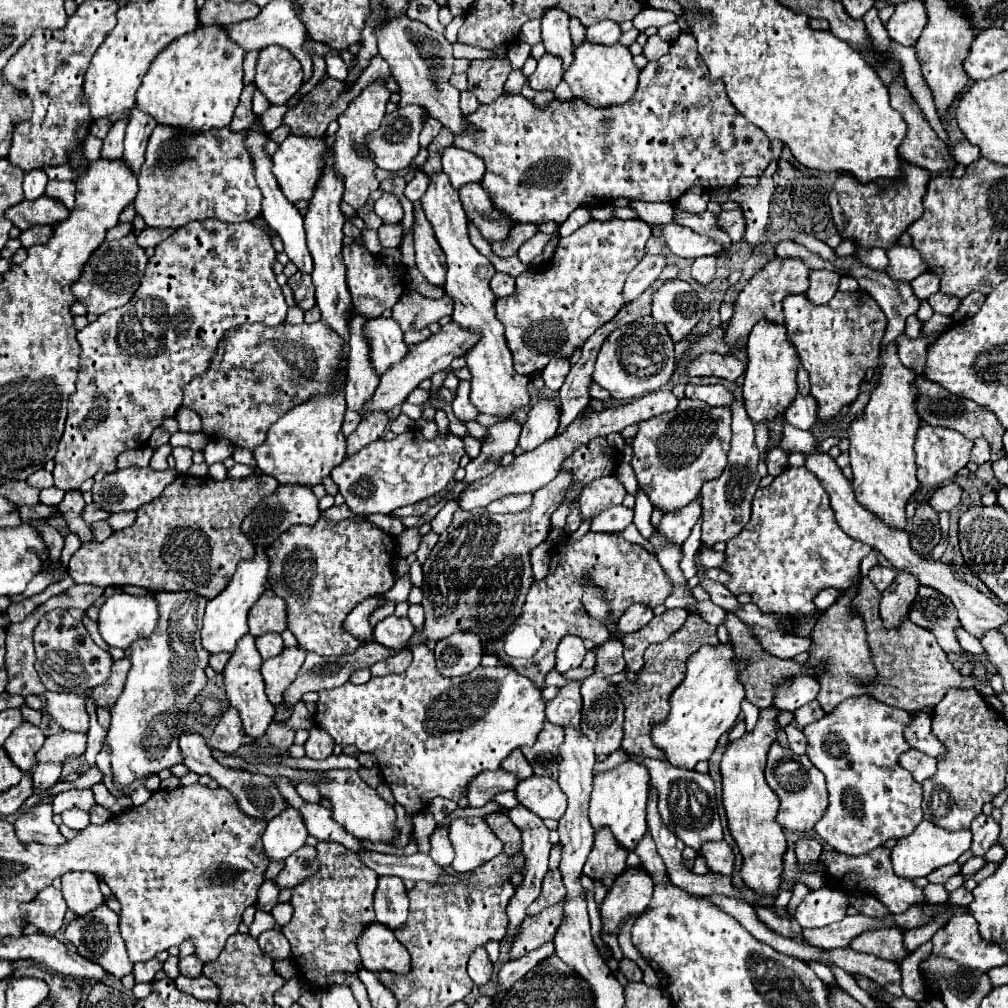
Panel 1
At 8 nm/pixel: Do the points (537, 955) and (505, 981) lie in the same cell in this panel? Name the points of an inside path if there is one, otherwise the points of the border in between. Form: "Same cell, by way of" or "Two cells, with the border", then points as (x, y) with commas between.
Same cell, by way of (505, 973)

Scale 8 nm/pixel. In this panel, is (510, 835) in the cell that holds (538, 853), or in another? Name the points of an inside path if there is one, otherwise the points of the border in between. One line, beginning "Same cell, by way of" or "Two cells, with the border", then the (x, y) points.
Two cells, with the border (507, 813), (508, 818), (510, 818), (510, 820), (520, 829), (523, 842), (521, 851)

